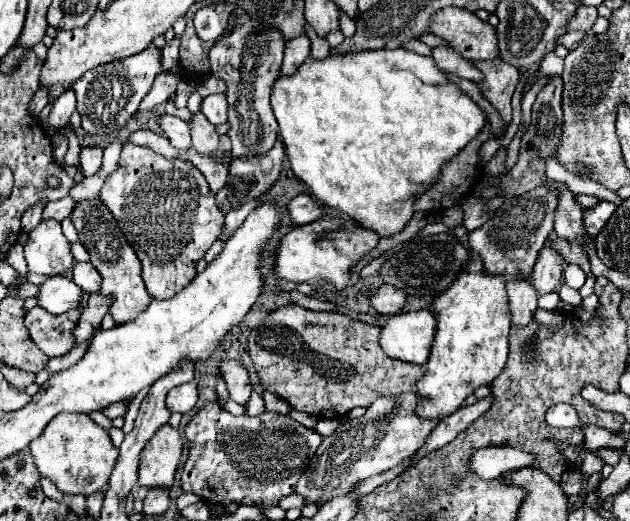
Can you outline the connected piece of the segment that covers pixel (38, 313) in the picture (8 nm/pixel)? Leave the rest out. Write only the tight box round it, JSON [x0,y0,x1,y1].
[25,308,79,356]

